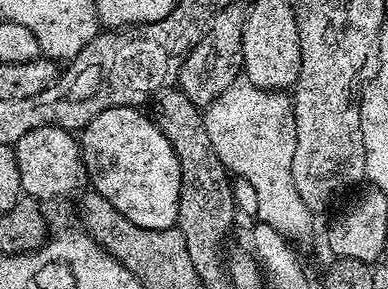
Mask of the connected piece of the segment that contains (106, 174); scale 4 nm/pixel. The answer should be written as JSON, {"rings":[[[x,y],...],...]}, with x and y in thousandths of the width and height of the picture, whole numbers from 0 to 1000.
{"rings":[[[302,370],[247,391],[237,419],[206,457],[211,574],[229,644],[278,709],[309,723],[340,779],[371,779],[371,792],[433,792],[459,765],[459,699],[464,696],[464,557],[423,460],[397,429],[374,381],[351,370]]]}

